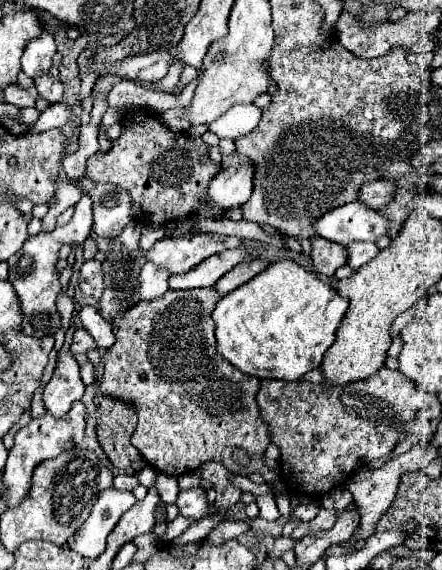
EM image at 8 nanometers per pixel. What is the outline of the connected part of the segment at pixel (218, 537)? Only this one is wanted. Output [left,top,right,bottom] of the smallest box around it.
[208,519,254,545]

